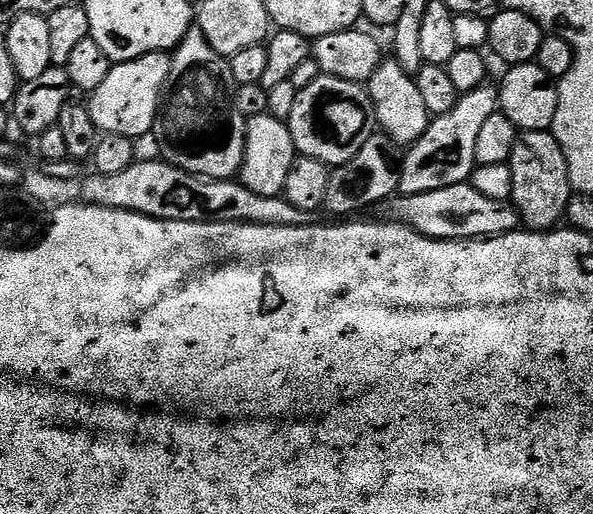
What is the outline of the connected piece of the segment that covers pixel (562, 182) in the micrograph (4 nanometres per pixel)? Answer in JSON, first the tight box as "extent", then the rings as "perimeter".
{"extent":[509,131,573,231],"perimeter":[[[550,131],[522,132],[515,142],[509,166],[513,173],[513,193],[510,200],[519,210],[522,226],[533,231],[558,228],[564,222],[573,192],[565,153],[561,153],[561,145],[554,135]]]}

